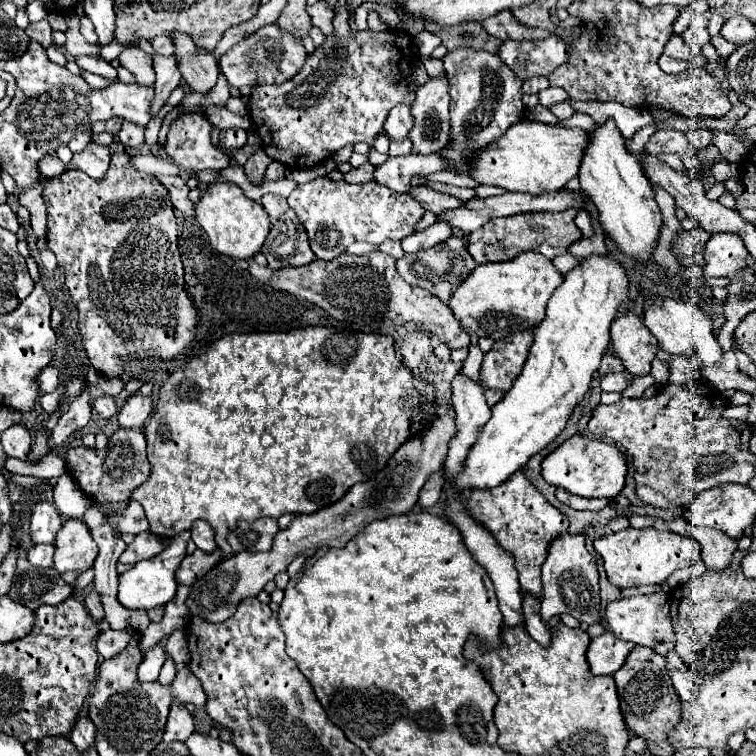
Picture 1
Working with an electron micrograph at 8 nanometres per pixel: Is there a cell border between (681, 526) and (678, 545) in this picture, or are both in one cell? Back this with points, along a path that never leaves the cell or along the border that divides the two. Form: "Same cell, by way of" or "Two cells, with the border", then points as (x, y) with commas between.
Two cells, with the border (664, 527), (667, 530), (670, 530), (671, 532), (680, 535), (687, 535), (691, 538), (694, 538), (700, 544), (702, 561)

